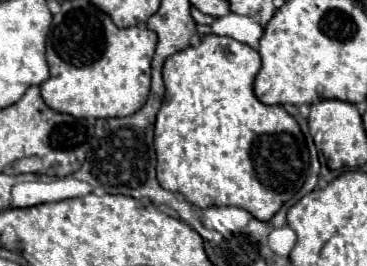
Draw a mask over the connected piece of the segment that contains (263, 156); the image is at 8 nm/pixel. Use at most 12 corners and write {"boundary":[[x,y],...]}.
{"boundary":[[227,36],[173,54],[157,180],[271,220],[305,136]]}

